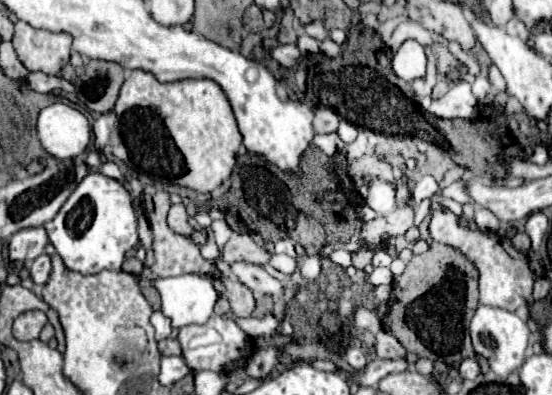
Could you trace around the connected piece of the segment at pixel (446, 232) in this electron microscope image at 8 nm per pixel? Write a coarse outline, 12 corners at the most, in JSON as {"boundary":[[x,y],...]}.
{"boundary":[[433,212],[431,236],[479,270],[479,302],[517,312],[533,294],[525,254]]}

